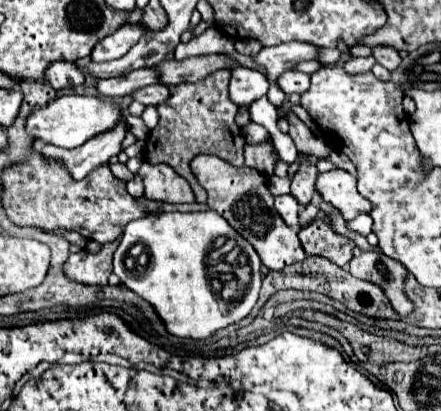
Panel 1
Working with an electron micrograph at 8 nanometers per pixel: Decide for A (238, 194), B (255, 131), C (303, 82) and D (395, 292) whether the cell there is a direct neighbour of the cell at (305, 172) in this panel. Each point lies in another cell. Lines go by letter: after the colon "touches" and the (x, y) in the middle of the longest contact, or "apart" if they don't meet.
A: apart
B: apart
C: apart
D: apart

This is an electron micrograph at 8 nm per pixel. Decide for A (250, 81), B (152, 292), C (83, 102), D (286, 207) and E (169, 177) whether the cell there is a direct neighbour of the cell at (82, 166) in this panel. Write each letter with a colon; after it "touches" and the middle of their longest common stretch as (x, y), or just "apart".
A: apart
B: apart
C: touches (82, 143)
D: apart
E: apart

